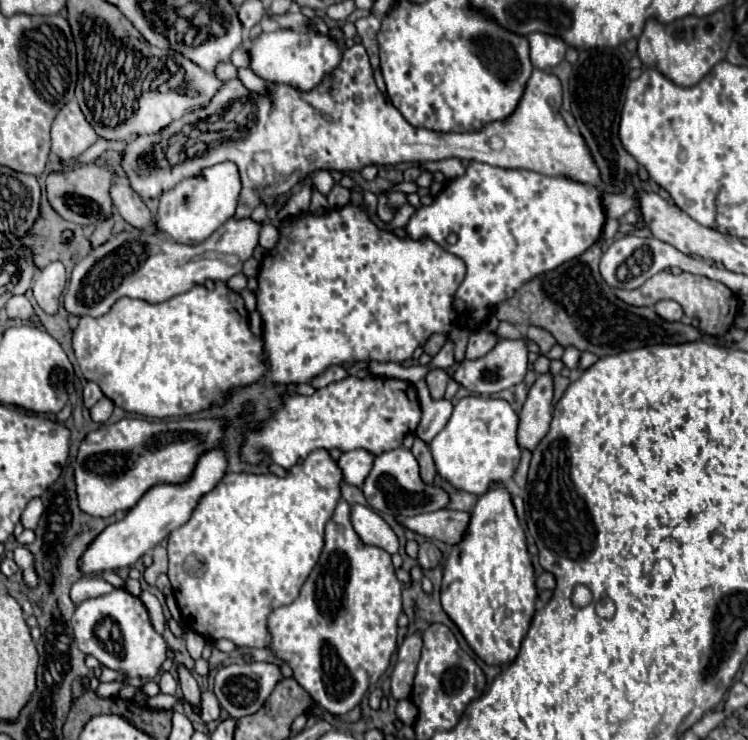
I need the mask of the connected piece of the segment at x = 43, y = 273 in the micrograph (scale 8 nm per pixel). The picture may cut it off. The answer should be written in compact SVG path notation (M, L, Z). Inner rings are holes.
M50 262L34 278L34 286L32 286L34 300L40 304L40 308L44 312L56 314L64 286L66 286L64 264L62 262Z

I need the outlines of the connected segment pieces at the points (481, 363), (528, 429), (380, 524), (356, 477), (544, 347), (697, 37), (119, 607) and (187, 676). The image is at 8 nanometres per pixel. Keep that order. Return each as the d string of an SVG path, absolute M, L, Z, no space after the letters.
M498 340L498 344L486 356L478 358L478 360L464 360L456 368L452 378L454 378L454 382L458 382L460 386L464 386L470 392L490 396L490 394L496 394L500 390L520 384L526 376L526 368L528 368L526 342L524 340Z
M538 376L536 384L528 392L518 420L518 446L534 450L536 444L546 436L552 420L552 376Z
M352 506L350 510L350 520L352 526L356 530L356 534L360 536L360 540L368 546L378 546L382 550L386 550L388 554L398 552L398 538L392 532L392 528L368 506Z
M366 450L344 452L338 458L338 468L342 470L342 480L350 486L360 488L372 468L372 462L374 462L374 454L370 454Z
M528 326L526 334L528 334L528 338L530 338L532 342L536 342L536 344L538 344L538 348L540 348L540 352L542 352L542 354L546 354L546 352L556 344L554 336L550 336L550 332L546 332L544 328Z
M724 8L708 18L686 16L672 24L660 24L654 18L650 18L642 36L638 38L638 56L644 66L662 72L674 84L694 86L712 70L714 64L726 58L728 42L732 38L732 26L732 10Z
M118 588L78 606L78 648L94 656L104 668L120 670L128 678L150 680L160 672L168 646L152 628L140 598Z
M180 666L178 672L180 672L180 688L182 688L182 694L184 694L184 700L192 706L192 710L196 714L200 714L200 694L202 694L202 690L198 688L196 680L192 678L192 674L186 666Z

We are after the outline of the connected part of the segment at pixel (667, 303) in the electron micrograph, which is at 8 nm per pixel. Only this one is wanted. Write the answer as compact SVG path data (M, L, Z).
M662 300L662 302L658 302L654 308L656 308L658 316L662 316L664 320L670 320L670 322L680 320L680 318L684 316L682 306L680 306L678 302L674 302L674 300Z

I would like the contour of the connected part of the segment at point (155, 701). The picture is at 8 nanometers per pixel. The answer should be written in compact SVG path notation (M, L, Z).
M156 694L154 698L148 698L148 708L152 708L152 710L170 710L176 702L180 702L176 696Z

